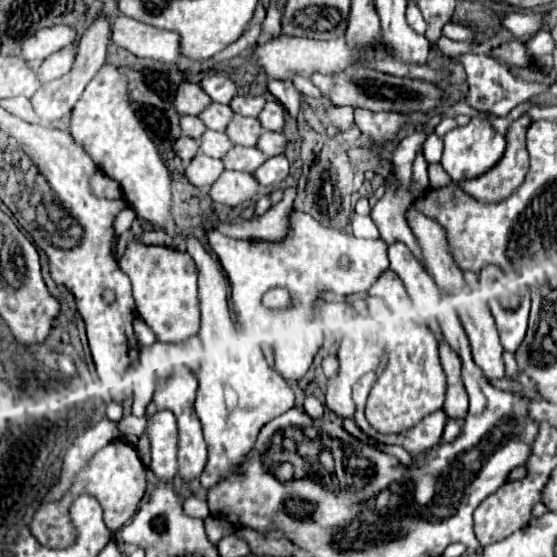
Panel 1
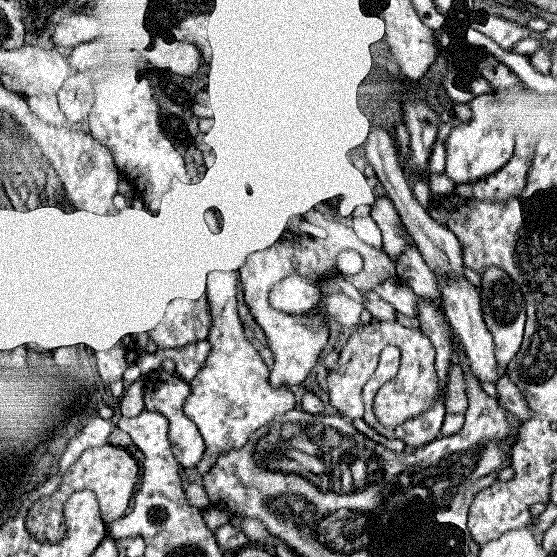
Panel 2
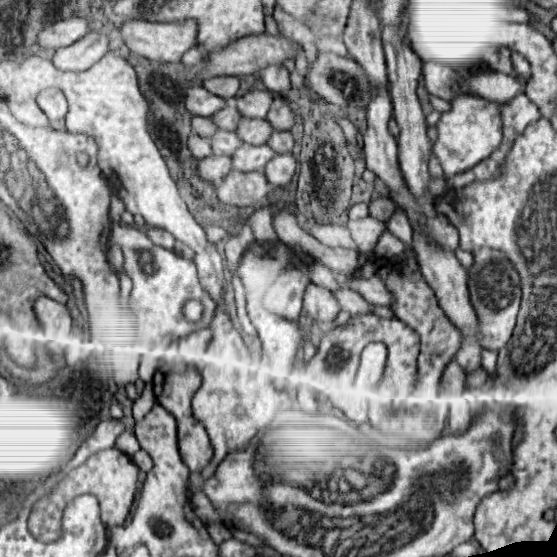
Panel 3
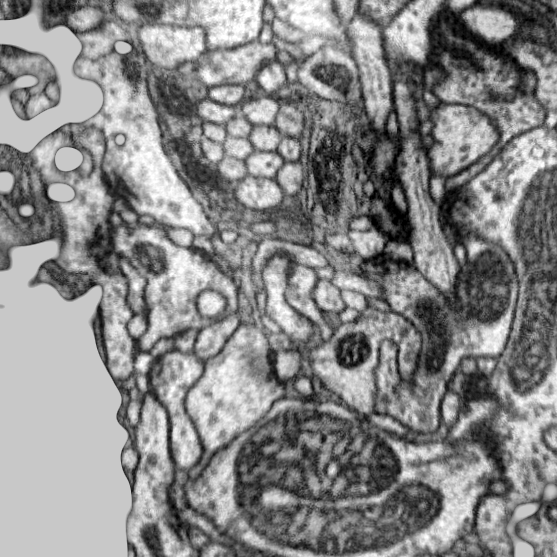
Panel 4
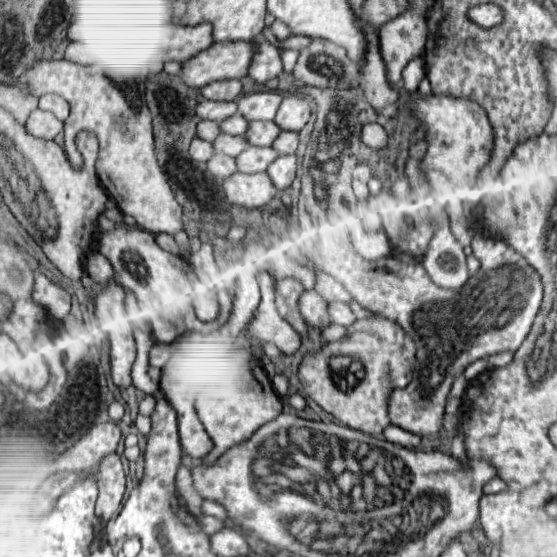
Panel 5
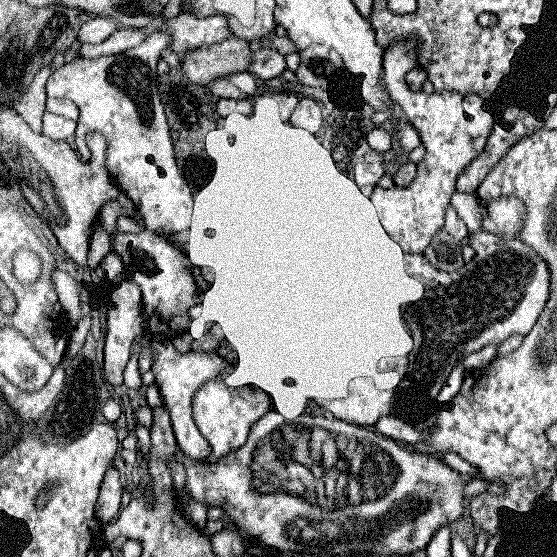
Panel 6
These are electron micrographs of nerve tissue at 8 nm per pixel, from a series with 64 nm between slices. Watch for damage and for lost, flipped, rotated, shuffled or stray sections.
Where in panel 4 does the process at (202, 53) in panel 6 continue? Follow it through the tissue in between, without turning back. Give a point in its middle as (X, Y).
(241, 65)

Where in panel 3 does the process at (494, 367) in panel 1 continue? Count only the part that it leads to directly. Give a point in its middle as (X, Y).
(442, 271)

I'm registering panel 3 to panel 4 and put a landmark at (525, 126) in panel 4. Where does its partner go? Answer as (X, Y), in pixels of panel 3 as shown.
(522, 124)

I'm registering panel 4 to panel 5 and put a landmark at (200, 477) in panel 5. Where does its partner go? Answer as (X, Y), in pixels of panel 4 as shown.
(190, 487)

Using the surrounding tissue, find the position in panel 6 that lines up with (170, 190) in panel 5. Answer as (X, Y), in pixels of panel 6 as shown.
(187, 190)

